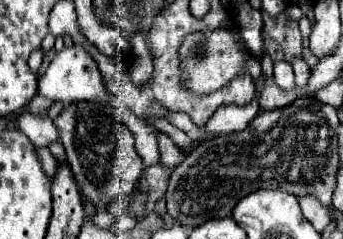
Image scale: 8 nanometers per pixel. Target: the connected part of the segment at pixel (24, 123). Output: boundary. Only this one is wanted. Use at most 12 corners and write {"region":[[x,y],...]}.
{"region":[[25,113],[17,121],[35,147],[59,139],[49,117]]}

